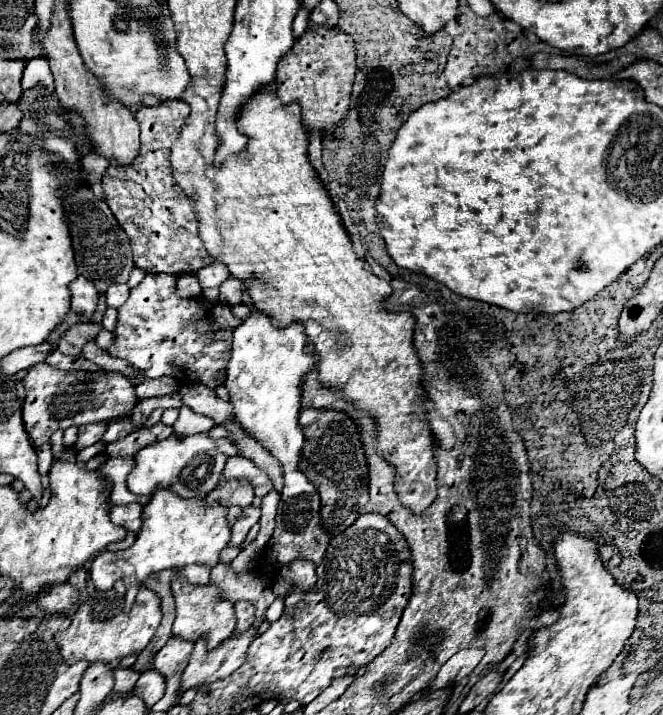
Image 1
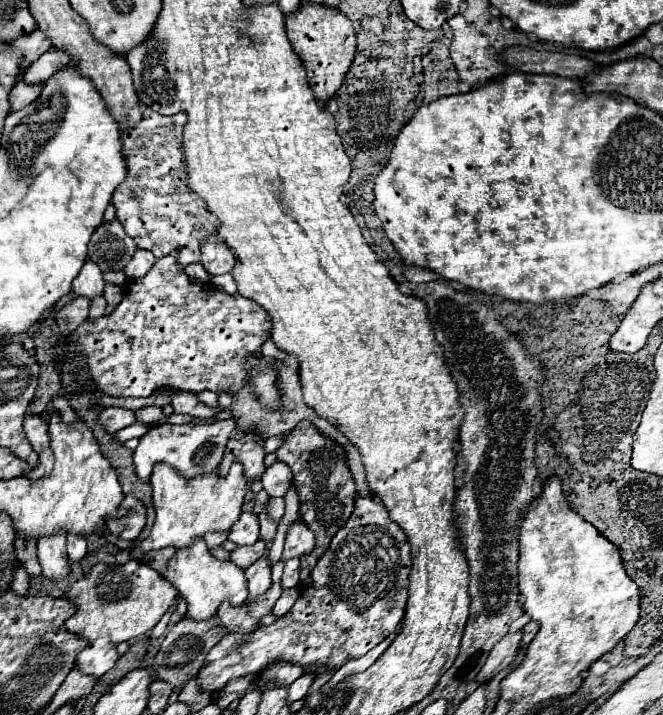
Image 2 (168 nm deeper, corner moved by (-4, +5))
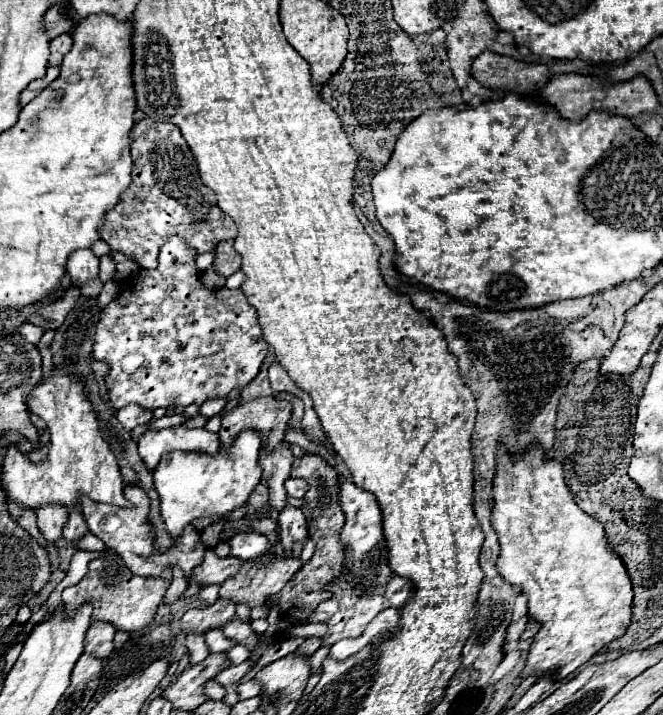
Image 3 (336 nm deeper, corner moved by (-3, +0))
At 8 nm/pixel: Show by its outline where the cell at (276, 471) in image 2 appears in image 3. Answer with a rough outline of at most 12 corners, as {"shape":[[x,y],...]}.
{"shape":[[288,479],[288,495],[304,499],[308,485],[306,479]]}

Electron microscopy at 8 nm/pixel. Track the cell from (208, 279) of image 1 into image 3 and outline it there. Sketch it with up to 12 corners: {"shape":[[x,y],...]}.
{"shape":[[234,241],[216,247],[214,265],[218,275],[230,277],[240,271],[242,257]]}

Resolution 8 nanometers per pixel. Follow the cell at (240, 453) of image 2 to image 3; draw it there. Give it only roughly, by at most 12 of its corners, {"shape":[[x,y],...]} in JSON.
{"shape":[[258,397],[222,413],[228,447],[250,427],[274,449],[286,433],[292,403]]}

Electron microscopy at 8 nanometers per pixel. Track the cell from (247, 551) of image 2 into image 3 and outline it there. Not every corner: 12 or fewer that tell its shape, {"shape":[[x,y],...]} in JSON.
{"shape":[[206,551],[192,571],[182,597],[196,595],[206,585],[222,585],[236,575],[242,561]]}

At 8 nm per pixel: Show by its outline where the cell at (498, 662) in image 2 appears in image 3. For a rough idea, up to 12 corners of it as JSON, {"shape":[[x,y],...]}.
{"shape":[[528,615],[520,617],[518,621],[512,621],[506,639],[518,641],[526,623]]}

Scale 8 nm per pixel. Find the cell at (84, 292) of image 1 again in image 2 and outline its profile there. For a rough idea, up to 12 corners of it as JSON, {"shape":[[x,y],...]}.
{"shape":[[87,260],[73,280],[73,292],[103,296],[103,274]]}

